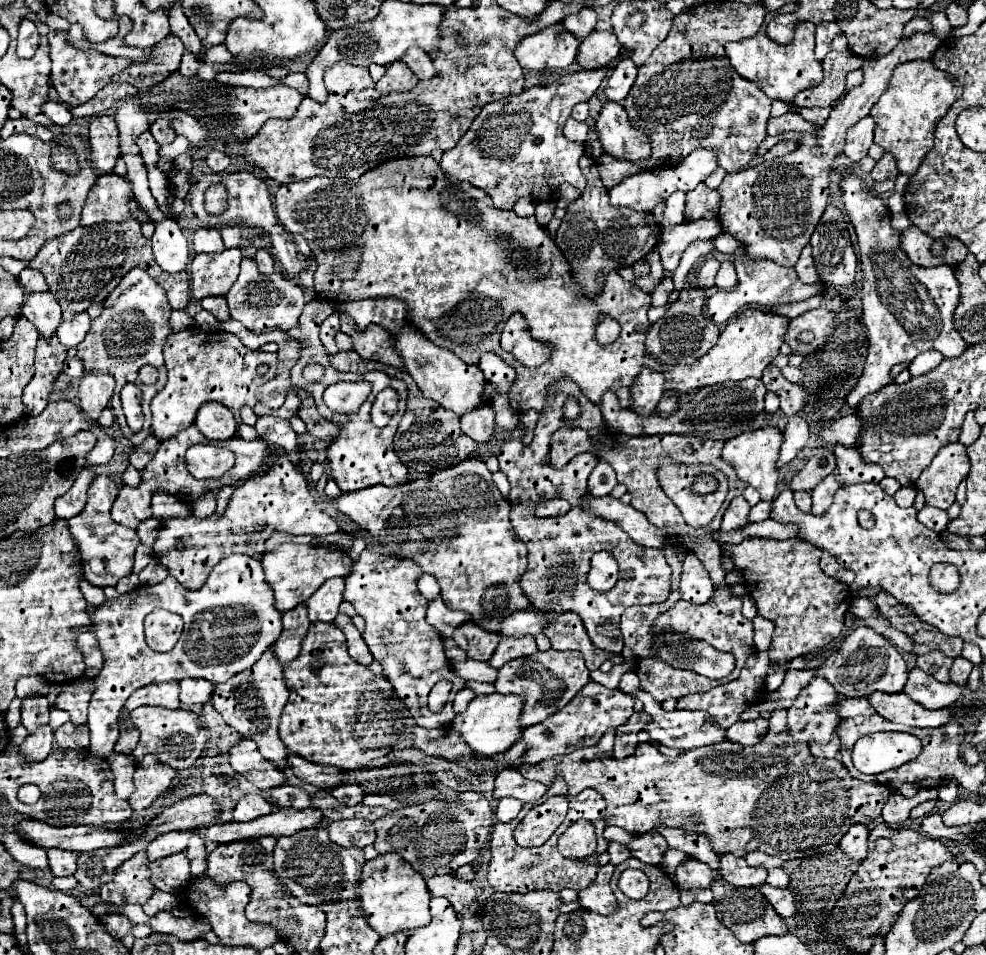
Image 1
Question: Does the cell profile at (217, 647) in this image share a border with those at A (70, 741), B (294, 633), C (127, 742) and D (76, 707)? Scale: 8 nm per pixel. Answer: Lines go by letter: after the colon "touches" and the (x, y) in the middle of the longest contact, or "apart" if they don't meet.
A: touches (89, 735)
B: touches (280, 631)
C: touches (117, 740)
D: touches (90, 699)

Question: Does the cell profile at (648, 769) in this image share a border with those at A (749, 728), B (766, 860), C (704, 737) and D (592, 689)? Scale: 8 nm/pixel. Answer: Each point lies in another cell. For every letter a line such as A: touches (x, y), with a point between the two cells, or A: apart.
A: touches (745, 744)
B: touches (764, 852)
C: touches (704, 745)
D: touches (578, 748)

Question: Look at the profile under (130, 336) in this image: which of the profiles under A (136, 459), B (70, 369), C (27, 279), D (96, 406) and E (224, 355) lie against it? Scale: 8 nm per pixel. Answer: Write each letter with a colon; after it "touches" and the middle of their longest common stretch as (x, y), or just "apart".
A: touches (142, 441)
B: touches (81, 363)
C: apart
D: touches (108, 374)
E: touches (163, 386)

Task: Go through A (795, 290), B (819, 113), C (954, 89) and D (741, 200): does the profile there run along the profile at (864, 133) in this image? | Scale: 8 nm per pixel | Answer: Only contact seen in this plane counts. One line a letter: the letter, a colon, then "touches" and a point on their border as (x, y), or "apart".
A: apart
B: apart
C: touches (874, 126)
D: touches (848, 129)

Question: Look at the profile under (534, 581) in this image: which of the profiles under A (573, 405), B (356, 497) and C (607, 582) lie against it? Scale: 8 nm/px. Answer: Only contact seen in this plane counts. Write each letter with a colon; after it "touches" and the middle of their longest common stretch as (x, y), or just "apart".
A: touches (578, 403)
B: touches (526, 550)
C: touches (589, 568)

